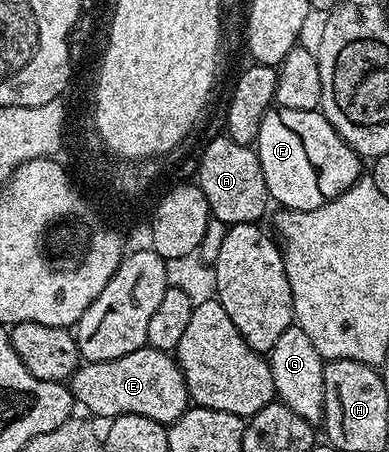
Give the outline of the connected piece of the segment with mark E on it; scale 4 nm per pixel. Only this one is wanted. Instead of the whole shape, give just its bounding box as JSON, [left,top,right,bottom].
[68,345,191,424]

